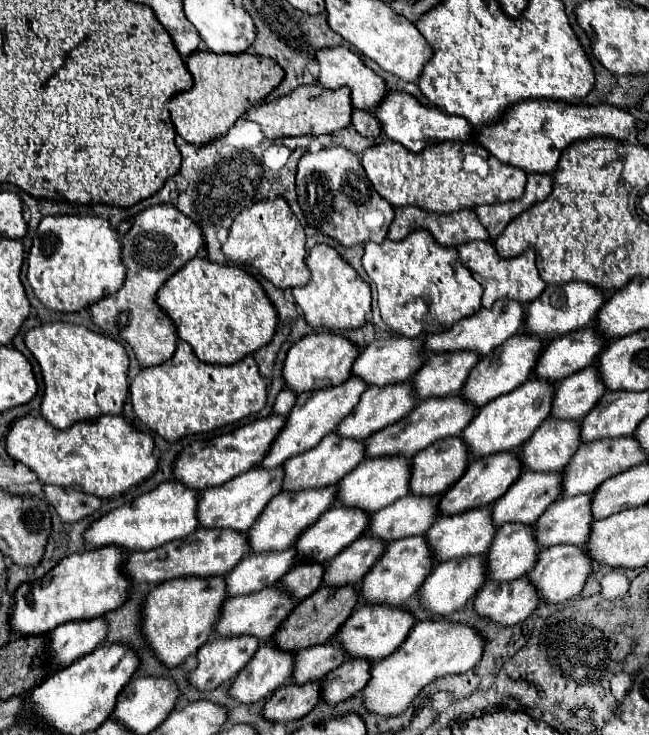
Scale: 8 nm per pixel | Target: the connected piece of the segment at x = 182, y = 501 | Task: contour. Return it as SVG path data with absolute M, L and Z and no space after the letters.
M162 482L152 492L138 496L130 506L116 508L110 514L96 520L86 530L84 538L92 548L102 548L110 544L118 544L128 552L158 548L166 542L186 538L200 526L196 516L198 498L200 498L200 492L184 486L182 482Z

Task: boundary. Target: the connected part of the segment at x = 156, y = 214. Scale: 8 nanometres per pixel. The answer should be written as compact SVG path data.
M156 204L142 210L134 218L130 232L122 236L122 258L128 276L116 294L108 294L90 306L90 316L104 334L126 340L142 366L158 366L174 356L178 334L174 330L174 322L156 302L156 294L178 268L196 256L202 244L204 238L200 226L170 204Z

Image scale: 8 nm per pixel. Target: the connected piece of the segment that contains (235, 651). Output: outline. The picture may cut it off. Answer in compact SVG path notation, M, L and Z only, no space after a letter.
M248 634L230 638L210 638L198 650L198 668L190 672L190 682L198 690L214 690L236 676L258 650L258 638Z

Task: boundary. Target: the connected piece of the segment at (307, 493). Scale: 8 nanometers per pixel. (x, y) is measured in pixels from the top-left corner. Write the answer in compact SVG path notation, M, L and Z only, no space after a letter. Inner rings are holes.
M330 484L326 488L316 488L316 490L300 490L300 492L280 492L270 500L270 504L264 508L260 518L254 522L254 526L246 532L250 546L254 552L270 552L270 550L286 550L290 548L298 536L310 528L326 510L336 500L336 486Z

